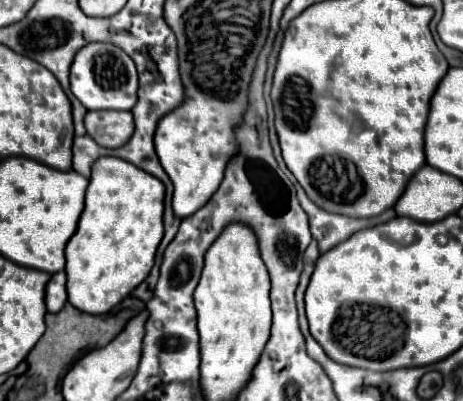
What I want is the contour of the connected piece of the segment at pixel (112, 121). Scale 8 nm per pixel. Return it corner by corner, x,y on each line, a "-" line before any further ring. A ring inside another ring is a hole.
87,111
85,129
101,147
115,149
131,139
135,125
129,111

